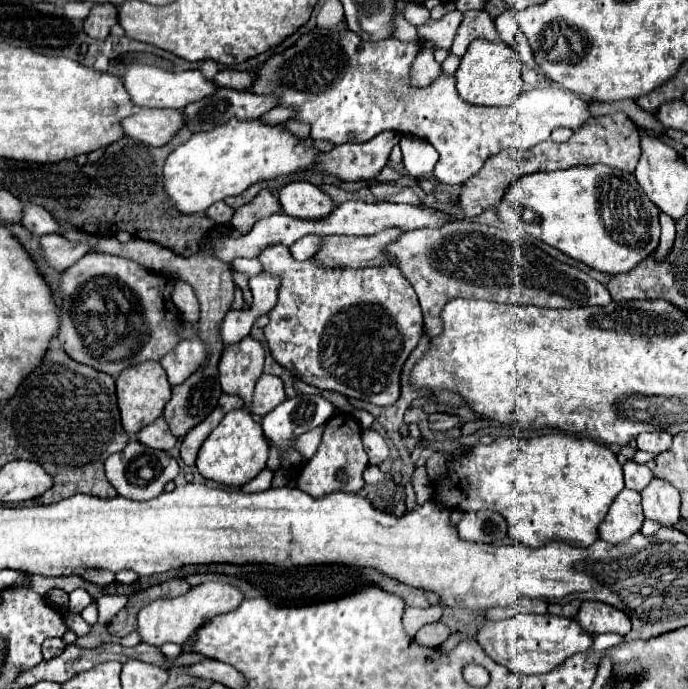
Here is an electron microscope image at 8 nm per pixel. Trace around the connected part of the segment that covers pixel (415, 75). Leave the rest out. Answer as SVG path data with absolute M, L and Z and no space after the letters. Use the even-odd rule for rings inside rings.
M423 48L421 54L417 56L417 60L413 62L413 68L411 68L411 84L413 86L431 84L437 78L437 74L441 72L441 66L435 62L433 52L435 52L435 48Z

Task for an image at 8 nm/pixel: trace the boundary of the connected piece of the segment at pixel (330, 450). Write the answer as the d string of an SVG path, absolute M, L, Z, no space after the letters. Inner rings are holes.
M341 412L341 414L335 414L333 418L329 418L329 422L323 426L321 444L319 444L315 456L311 460L307 460L305 466L299 466L295 470L295 488L303 490L305 494L309 494L313 498L321 498L321 496L327 496L333 492L357 494L365 486L363 470L367 466L369 466L369 458L367 458L365 448L363 448L361 426L351 414ZM339 472L347 474L345 482L337 480Z

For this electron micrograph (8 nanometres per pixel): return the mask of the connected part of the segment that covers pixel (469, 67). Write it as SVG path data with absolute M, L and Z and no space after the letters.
M475 40L469 44L469 50L461 58L461 66L455 72L457 78L457 92L469 104L481 106L509 106L515 102L519 92L523 90L523 76L521 76L521 60L517 52L503 42L489 42L489 40Z

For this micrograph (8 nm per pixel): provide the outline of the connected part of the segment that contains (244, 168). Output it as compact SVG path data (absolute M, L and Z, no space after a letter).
M233 118L225 126L193 134L169 154L163 166L163 192L181 214L195 214L227 196L241 194L255 182L305 170L317 154L319 150L305 148L303 140L283 130L283 126L269 126L261 120L239 122Z

